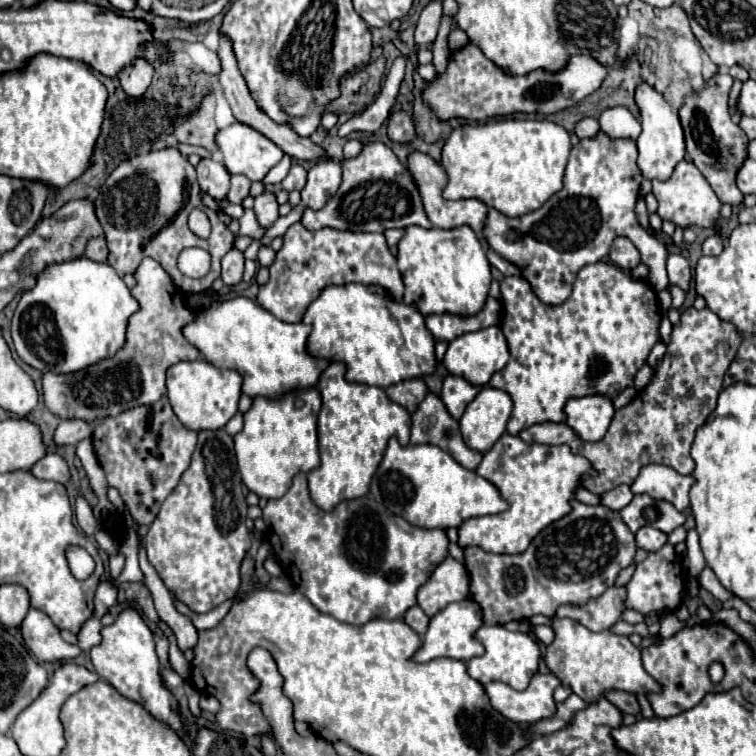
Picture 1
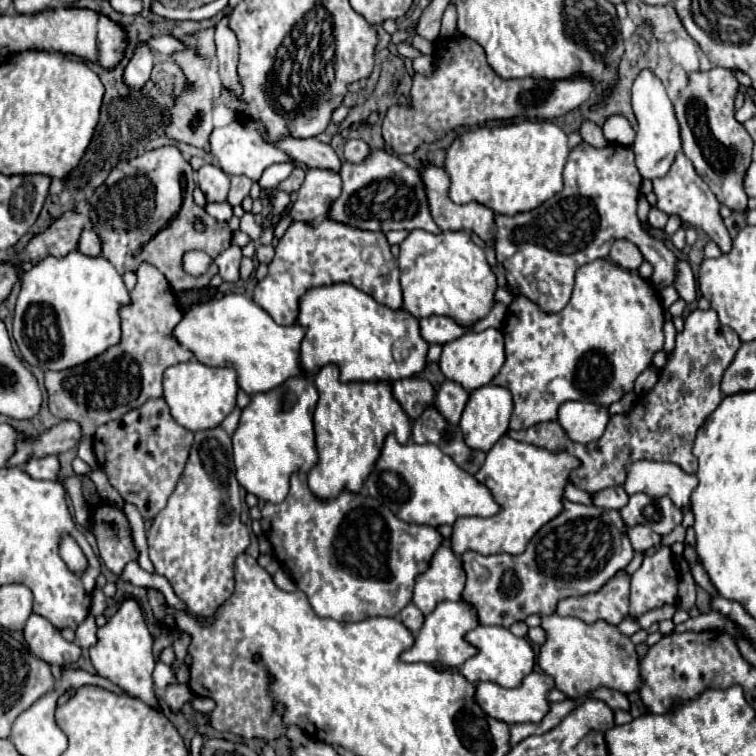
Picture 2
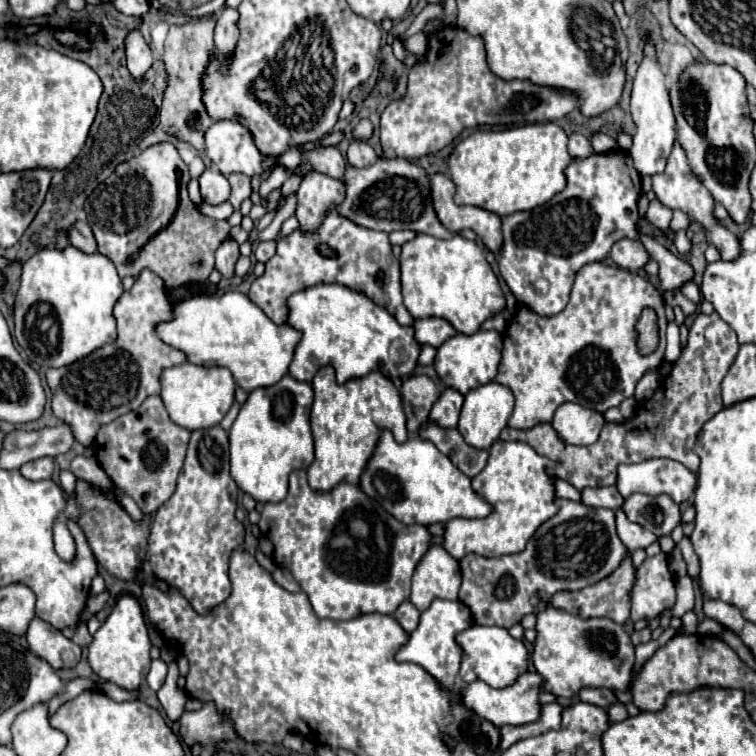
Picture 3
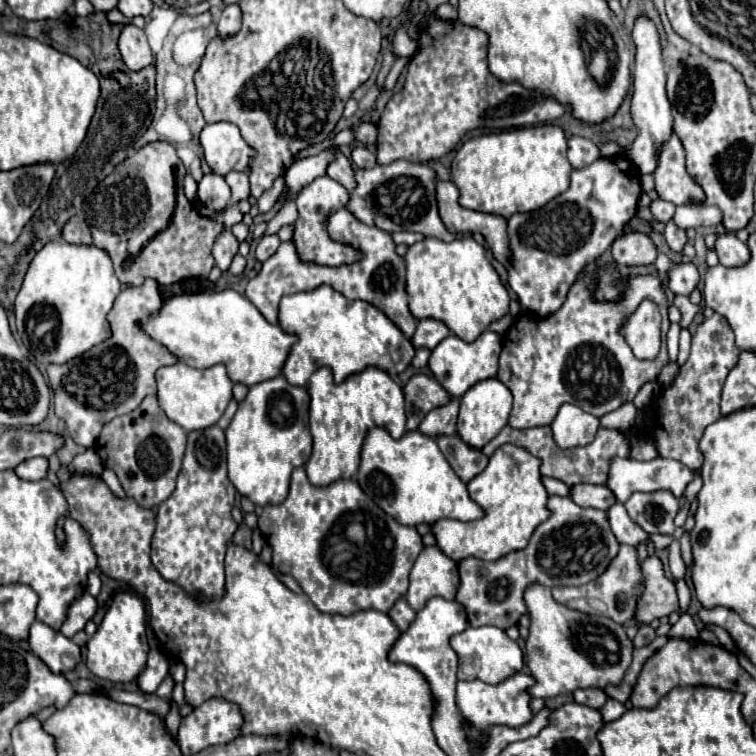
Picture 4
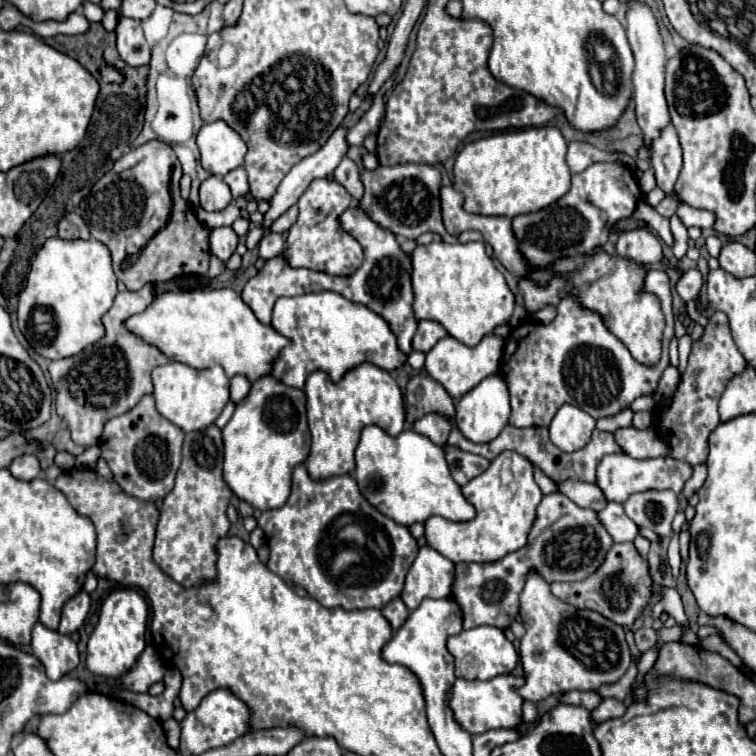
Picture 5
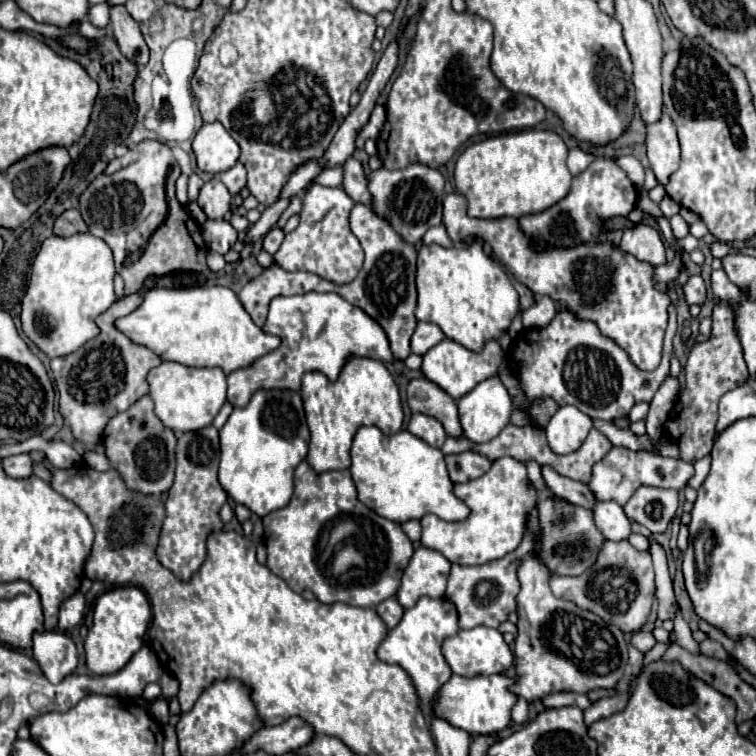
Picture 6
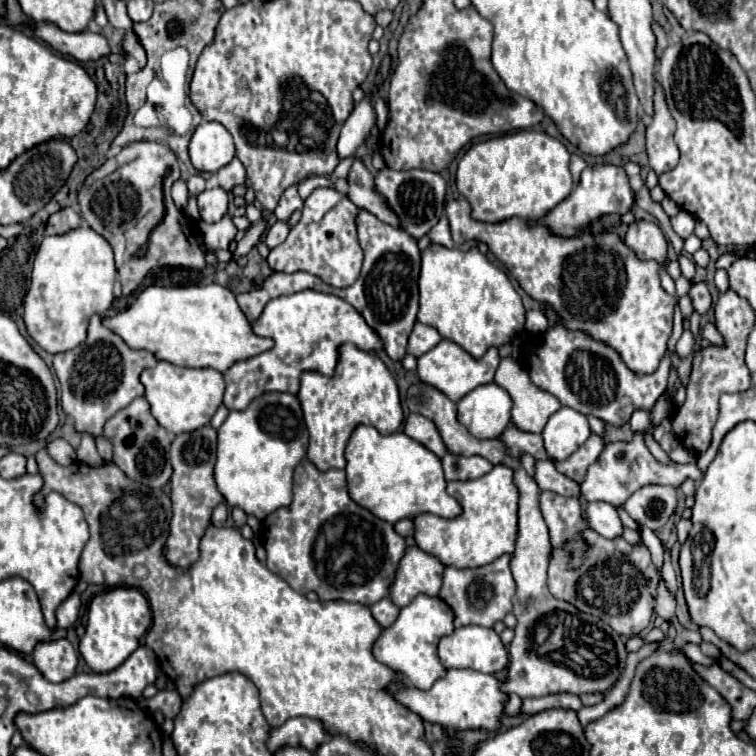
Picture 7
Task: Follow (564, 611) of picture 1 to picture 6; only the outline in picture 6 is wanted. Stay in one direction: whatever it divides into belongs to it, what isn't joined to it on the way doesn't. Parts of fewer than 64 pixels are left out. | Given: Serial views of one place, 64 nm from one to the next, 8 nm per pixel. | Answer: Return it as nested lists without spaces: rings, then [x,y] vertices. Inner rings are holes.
[[[628,540],[606,542],[600,556],[584,576],[566,578],[552,576],[550,588],[556,598],[574,602],[576,606],[598,614],[604,622],[616,624],[622,632],[636,632],[646,622],[654,602],[654,570],[648,552],[638,552]]]

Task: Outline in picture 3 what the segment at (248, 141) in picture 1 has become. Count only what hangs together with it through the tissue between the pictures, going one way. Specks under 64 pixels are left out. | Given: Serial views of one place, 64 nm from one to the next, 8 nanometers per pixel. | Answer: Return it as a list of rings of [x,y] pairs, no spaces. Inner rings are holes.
[[[222,120],[222,122],[212,124],[212,126],[208,128],[208,132],[206,132],[206,154],[208,154],[208,158],[212,160],[212,164],[214,164],[224,176],[234,174],[234,172],[240,172],[240,174],[246,174],[246,176],[252,178],[252,176],[260,176],[266,168],[270,168],[270,166],[274,166],[274,164],[282,164],[282,166],[286,166],[286,168],[290,168],[290,170],[296,170],[296,168],[302,164],[300,152],[292,152],[292,148],[290,148],[288,152],[280,154],[280,156],[264,156],[264,154],[258,150],[252,132],[250,132],[246,126],[242,126],[242,124],[238,124],[238,122],[232,122],[232,120]]]

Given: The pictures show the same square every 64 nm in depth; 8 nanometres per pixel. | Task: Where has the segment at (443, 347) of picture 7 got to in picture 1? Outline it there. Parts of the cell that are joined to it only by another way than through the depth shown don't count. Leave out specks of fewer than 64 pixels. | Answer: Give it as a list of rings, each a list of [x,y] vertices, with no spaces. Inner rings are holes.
[[[490,326],[484,330],[468,332],[464,336],[458,336],[456,340],[452,340],[448,344],[448,350],[446,350],[442,364],[446,366],[446,370],[450,374],[458,374],[458,376],[464,376],[466,380],[470,380],[472,384],[486,386],[490,376],[494,372],[498,372],[500,368],[504,368],[504,364],[508,362],[508,356],[510,356],[510,352],[508,352],[506,336],[500,332],[498,326]]]

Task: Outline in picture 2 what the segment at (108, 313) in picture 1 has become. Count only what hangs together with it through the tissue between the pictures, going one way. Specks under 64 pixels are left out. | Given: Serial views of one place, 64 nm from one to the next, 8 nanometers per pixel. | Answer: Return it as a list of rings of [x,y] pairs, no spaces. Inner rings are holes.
[[[70,252],[64,258],[48,256],[22,276],[12,336],[28,364],[42,370],[68,370],[120,342],[120,306],[128,304],[124,280],[106,258],[90,258],[82,252]]]

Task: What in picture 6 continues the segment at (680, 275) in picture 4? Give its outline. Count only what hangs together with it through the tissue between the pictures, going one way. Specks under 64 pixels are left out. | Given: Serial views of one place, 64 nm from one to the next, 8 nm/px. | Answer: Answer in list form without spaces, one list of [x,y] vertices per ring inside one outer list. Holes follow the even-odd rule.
[[[690,276],[688,282],[682,286],[682,292],[688,304],[702,304],[706,300],[706,286],[702,276]]]

